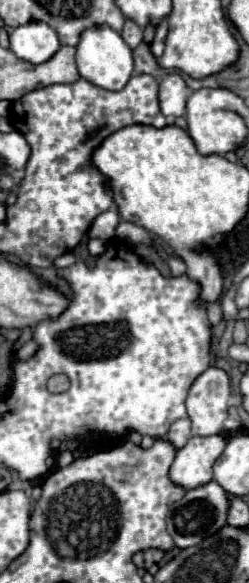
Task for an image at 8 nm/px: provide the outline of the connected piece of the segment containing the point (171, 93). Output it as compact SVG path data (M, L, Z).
M168 74L162 78L158 88L158 102L164 116L182 116L186 110L186 100L190 96L190 88L180 78L180 74Z

